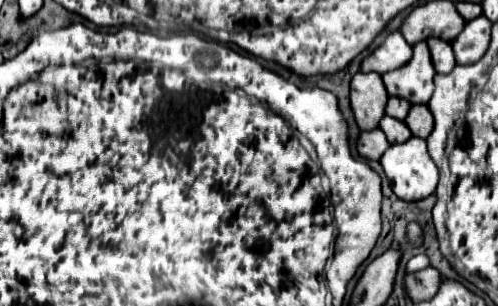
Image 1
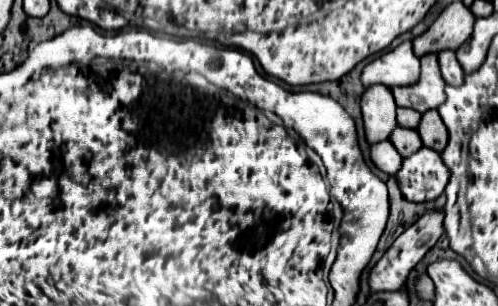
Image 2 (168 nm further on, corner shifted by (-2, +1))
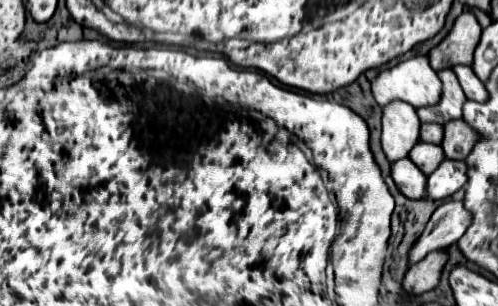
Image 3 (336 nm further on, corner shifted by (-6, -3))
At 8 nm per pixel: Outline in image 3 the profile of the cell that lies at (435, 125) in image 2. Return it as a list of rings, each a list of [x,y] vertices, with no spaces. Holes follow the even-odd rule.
[[[449,120],[443,124],[443,142],[441,148],[451,160],[465,160],[471,152],[477,136],[463,120]]]

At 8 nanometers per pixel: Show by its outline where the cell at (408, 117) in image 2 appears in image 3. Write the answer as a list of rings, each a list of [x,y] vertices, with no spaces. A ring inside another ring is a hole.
[[[421,124],[421,140],[431,142],[431,144],[441,144],[443,138],[443,128],[439,124]]]

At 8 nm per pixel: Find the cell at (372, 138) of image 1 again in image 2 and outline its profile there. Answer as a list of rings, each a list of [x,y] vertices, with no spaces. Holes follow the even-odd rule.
[[[389,140],[371,146],[371,160],[381,172],[385,172],[389,176],[395,176],[403,162],[401,154],[395,150],[395,146]]]

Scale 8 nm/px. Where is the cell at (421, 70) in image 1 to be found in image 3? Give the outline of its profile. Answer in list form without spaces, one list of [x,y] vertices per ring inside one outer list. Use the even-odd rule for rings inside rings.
[[[445,68],[443,72],[437,72],[441,84],[443,84],[443,96],[439,98],[439,104],[427,106],[427,108],[417,108],[417,116],[421,122],[435,122],[435,124],[445,124],[447,120],[461,118],[461,106],[465,102],[465,94],[453,76],[453,70]]]

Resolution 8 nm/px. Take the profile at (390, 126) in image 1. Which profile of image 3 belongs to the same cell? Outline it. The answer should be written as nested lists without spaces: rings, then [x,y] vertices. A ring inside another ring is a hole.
[[[419,142],[415,144],[415,148],[411,148],[409,152],[409,160],[423,172],[423,174],[431,174],[439,162],[443,160],[443,150],[437,144],[427,144],[427,142]]]

